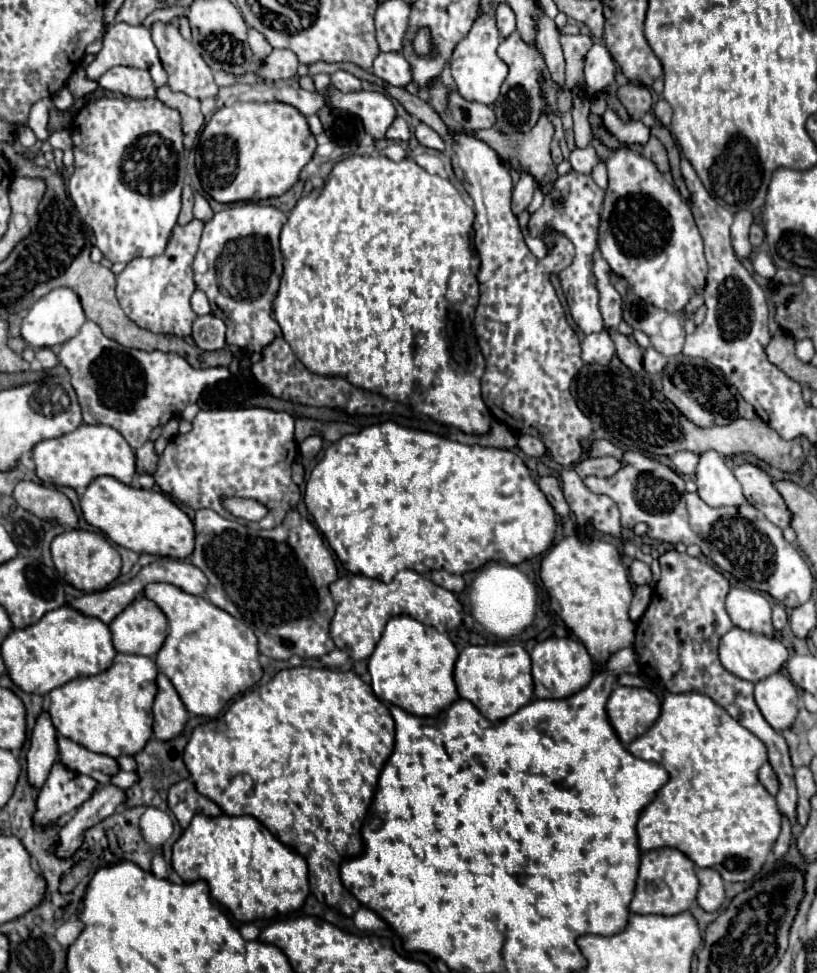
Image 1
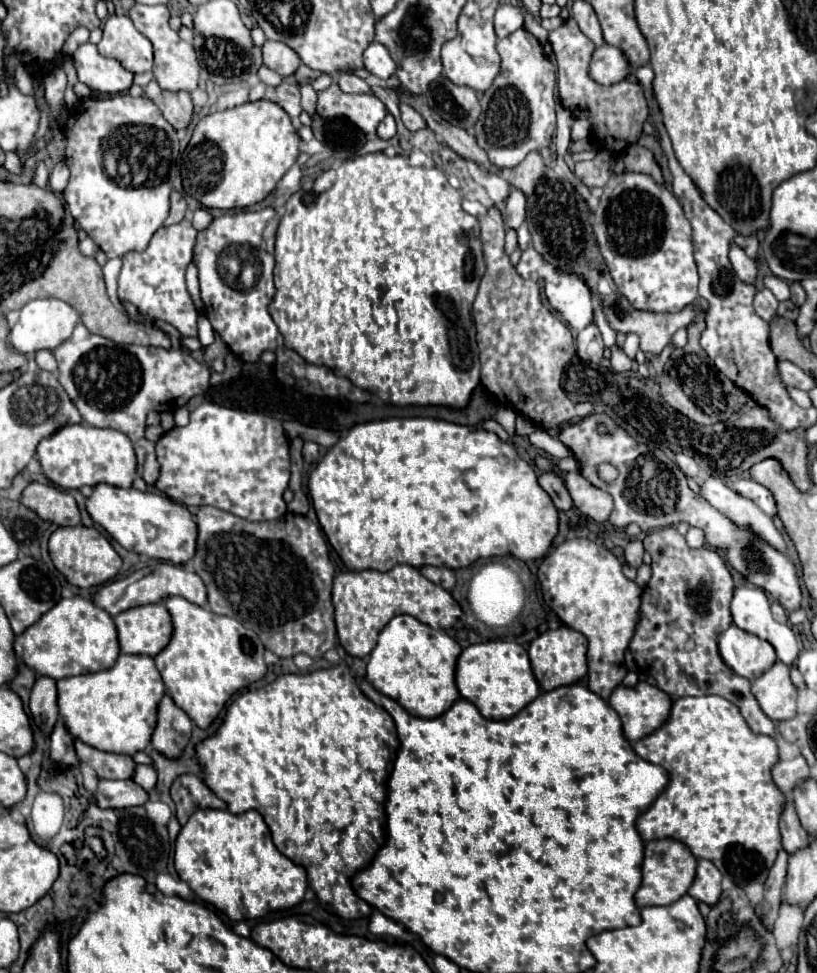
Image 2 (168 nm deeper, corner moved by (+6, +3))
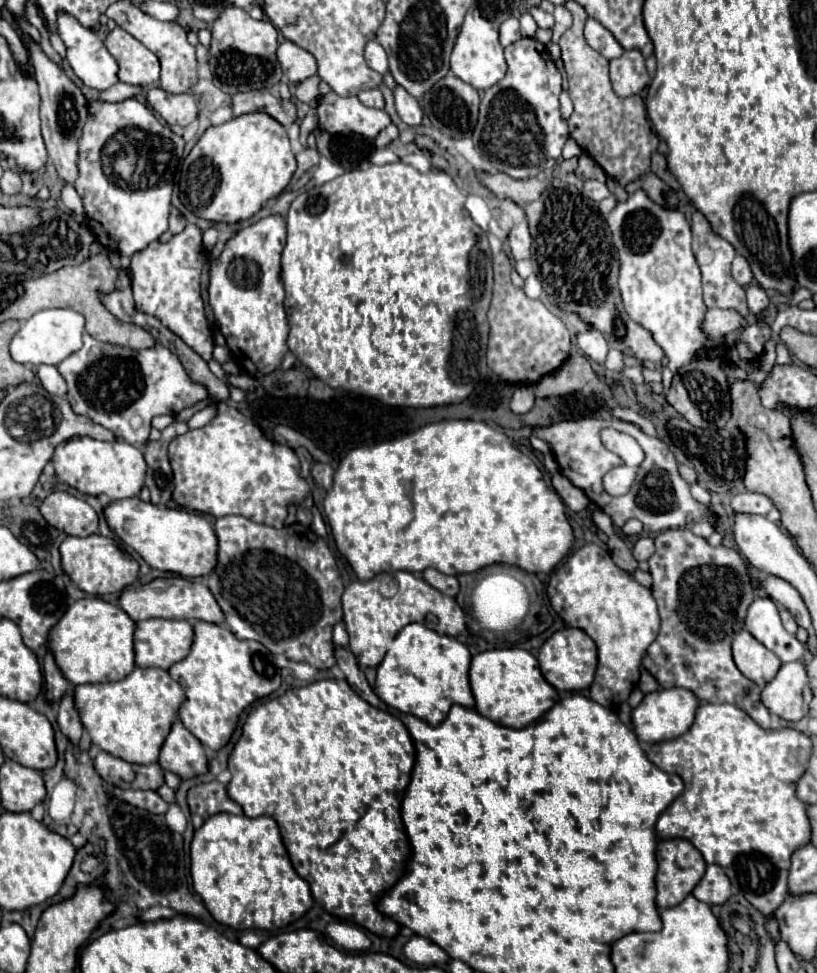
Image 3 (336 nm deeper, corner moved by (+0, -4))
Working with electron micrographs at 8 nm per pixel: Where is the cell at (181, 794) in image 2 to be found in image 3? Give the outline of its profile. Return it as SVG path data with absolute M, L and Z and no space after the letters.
M217 780L189 788L187 804L189 804L193 828L201 828L201 824L207 818L211 818L213 814L219 814L219 812L243 814L241 806L227 796L227 786Z

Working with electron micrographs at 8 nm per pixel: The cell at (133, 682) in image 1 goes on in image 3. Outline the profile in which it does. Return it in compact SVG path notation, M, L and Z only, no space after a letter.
M135 668L127 678L105 684L81 684L73 690L75 708L91 742L135 764L155 764L165 736L185 700L183 688L163 668Z

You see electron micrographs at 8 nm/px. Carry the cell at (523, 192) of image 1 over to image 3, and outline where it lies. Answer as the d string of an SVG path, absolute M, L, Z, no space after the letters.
M523 220L519 226L515 226L509 232L509 250L515 260L521 260L529 256L529 248L531 248L531 234L529 234L527 220Z

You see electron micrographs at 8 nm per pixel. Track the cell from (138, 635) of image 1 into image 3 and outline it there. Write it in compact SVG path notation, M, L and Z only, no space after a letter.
M149 618L135 624L135 664L167 670L183 660L193 642L193 628L187 620Z

